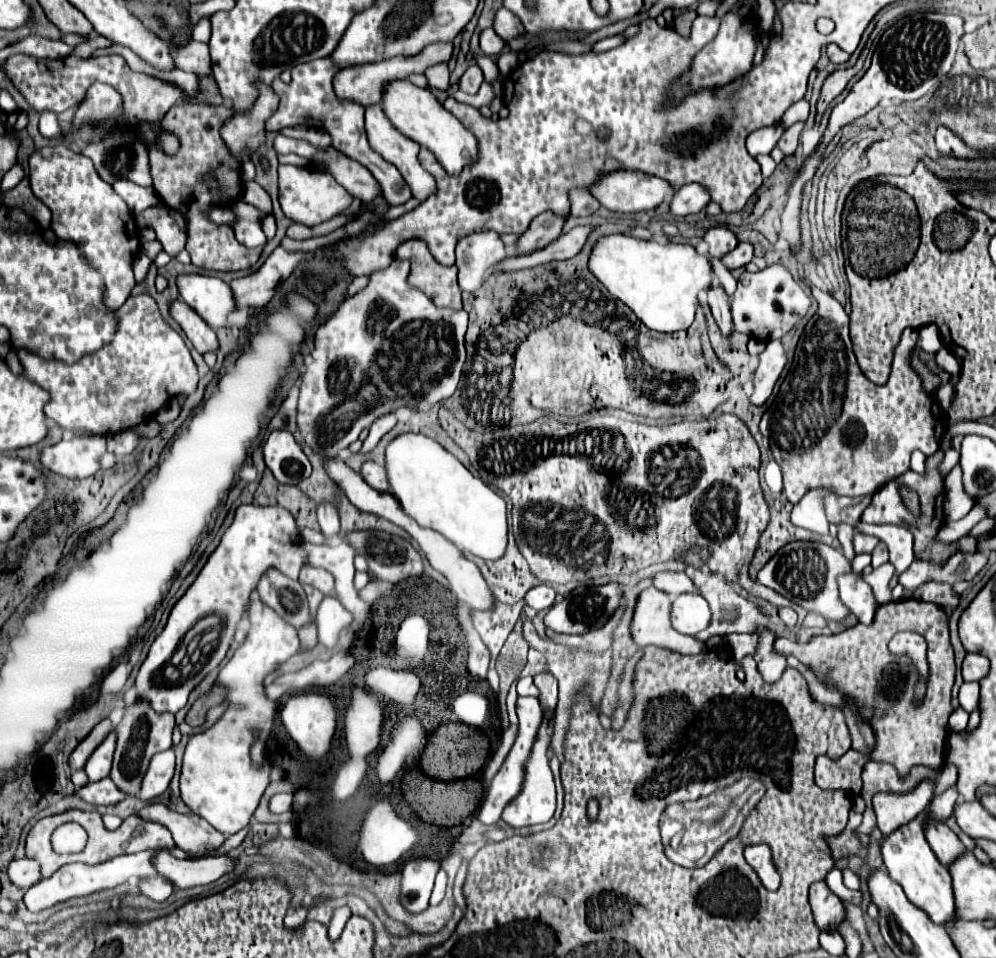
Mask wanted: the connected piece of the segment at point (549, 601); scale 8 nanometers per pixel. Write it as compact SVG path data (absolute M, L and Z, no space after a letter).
M538 584L536 588L532 588L528 594L526 594L526 604L530 608L534 608L536 612L540 610L548 610L552 604L554 604L554 598L556 598L556 590L548 584Z

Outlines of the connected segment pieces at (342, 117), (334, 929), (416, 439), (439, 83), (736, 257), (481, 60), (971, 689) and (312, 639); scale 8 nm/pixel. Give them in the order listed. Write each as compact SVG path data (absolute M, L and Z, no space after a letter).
M328 56L328 58L322 58L322 60L314 60L314 62L294 66L290 84L274 80L272 88L280 96L280 106L272 114L272 118L266 122L266 126L272 132L278 132L286 126L298 126L298 124L326 130L332 136L332 146L338 152L360 162L362 166L366 166L372 172L372 176L382 184L386 202L390 206L400 206L400 204L404 204L412 198L412 192L406 186L402 174L396 170L396 166L392 166L390 162L380 158L380 154L376 150L372 150L372 146L366 138L366 130L364 130L364 106L360 106L358 102L348 102L348 100L336 98L332 80L338 72L340 72L340 66L336 66L336 62Z
M338 908L338 910L334 912L334 918L332 918L330 928L328 928L330 940L338 940L338 936L342 934L342 930L344 930L348 918L350 918L350 910L348 910L348 908Z
M414 432L394 438L386 448L386 470L390 480L390 494L402 504L404 512L412 516L420 526L440 532L460 550L470 552L484 560L500 560L506 554L506 546L508 546L506 502L480 478L470 474L464 468L464 464L448 450L444 450L436 440Z
M436 64L436 66L428 68L424 74L426 74L430 86L434 86L438 90L450 90L450 72L448 72L446 64Z
M740 242L732 252L728 252L722 258L722 262L726 264L728 270L736 270L736 268L742 268L748 262L752 262L752 258L754 258L754 246L750 242Z
M476 55L475 59L483 72L485 81L491 82L492 80L502 77L496 62L491 57L485 55Z
M964 682L962 688L960 688L960 706L966 710L966 712L974 712L978 710L978 682Z
M308 624L304 628L298 630L298 636L300 636L300 642L302 642L302 650L310 650L318 644L316 640L316 626L314 624Z

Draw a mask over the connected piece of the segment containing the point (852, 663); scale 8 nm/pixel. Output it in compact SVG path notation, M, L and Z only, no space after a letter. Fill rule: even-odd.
M900 600L896 604L882 604L872 626L856 624L840 634L834 636L818 636L812 638L806 644L792 642L788 638L782 638L780 652L794 654L826 682L836 686L838 690L850 694L856 704L860 706L860 712L864 714L866 722L876 732L876 748L872 750L872 760L888 762L898 770L898 776L904 780L908 778L910 770L914 766L928 766L936 772L944 766L944 746L948 736L948 718L954 712L950 702L950 692L954 684L954 652L948 636L948 624L946 624L946 612L932 604L922 600ZM910 630L918 632L928 642L928 664L930 664L930 684L928 694L922 702L922 706L914 708L910 704L916 674L906 658L892 658L888 652L888 642L896 632Z

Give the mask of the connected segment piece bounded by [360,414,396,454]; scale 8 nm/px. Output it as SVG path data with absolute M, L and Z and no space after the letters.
M388 414L388 416L378 418L378 420L370 426L370 432L368 432L368 436L366 436L364 444L362 444L360 454L372 452L372 450L376 448L376 444L380 442L380 438L382 438L386 432L390 432L390 430L394 428L394 424L396 424L396 416L394 416L394 414Z

